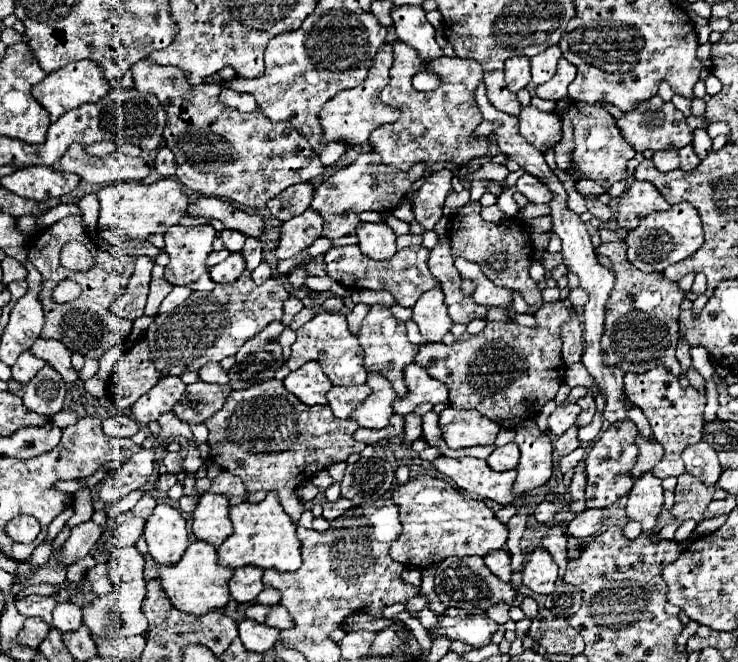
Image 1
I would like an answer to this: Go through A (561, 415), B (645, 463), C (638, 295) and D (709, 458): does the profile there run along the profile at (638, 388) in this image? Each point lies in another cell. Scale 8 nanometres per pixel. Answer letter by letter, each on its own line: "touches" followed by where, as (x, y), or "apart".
A: apart
B: touches (662, 454)
C: touches (655, 367)
D: touches (684, 450)

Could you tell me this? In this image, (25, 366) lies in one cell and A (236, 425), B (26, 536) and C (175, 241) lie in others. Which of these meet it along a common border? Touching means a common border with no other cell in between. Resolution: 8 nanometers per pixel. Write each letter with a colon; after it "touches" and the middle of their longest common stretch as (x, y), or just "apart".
A: apart
B: apart
C: apart

